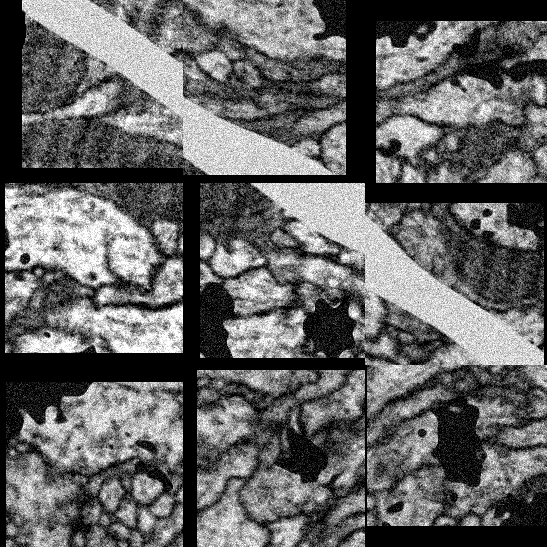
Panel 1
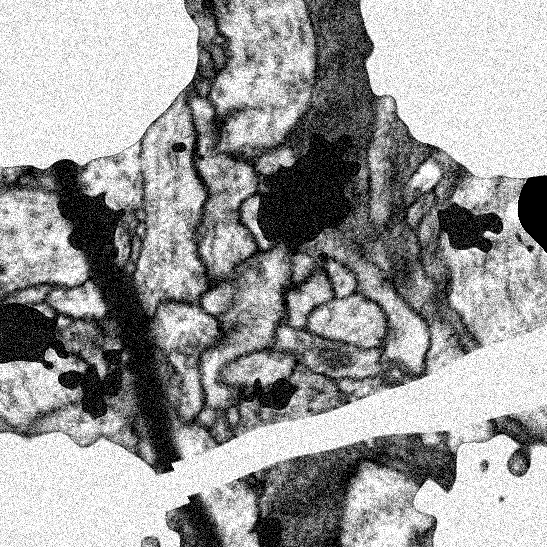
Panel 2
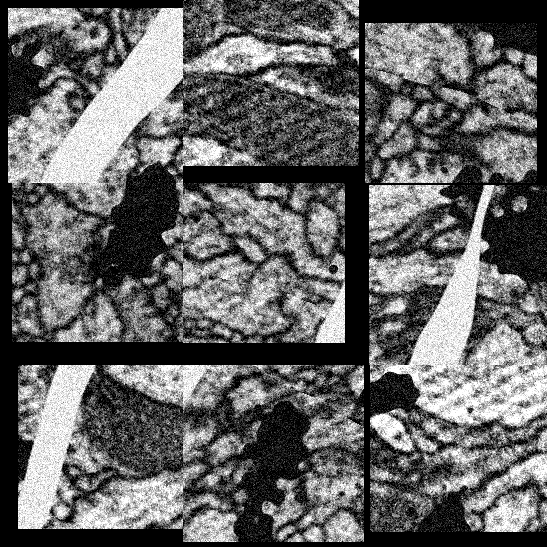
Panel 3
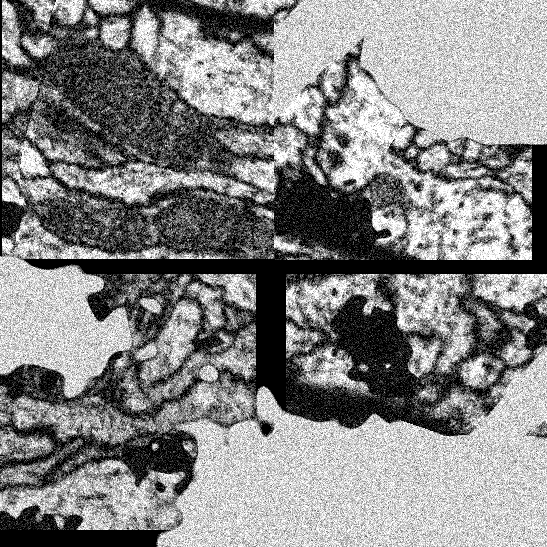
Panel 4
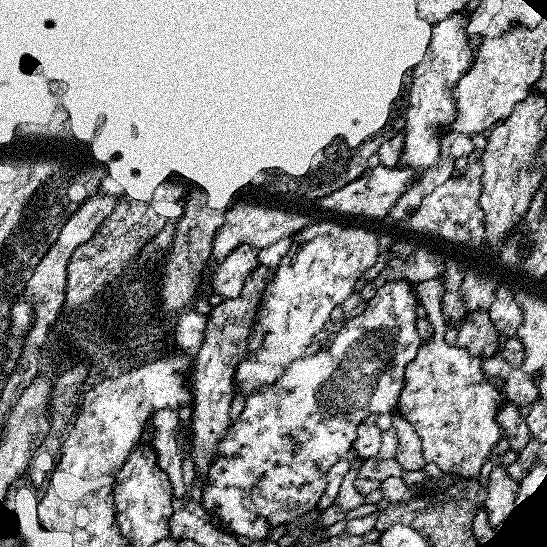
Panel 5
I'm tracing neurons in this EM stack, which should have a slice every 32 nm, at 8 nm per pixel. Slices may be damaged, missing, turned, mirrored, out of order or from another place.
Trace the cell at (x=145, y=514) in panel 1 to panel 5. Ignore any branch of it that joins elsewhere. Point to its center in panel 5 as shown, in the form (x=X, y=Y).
(x=408, y=453)

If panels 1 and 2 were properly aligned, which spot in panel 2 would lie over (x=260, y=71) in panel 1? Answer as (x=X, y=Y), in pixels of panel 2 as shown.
(x=427, y=216)

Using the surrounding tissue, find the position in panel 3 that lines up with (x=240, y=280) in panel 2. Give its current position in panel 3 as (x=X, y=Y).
(x=239, y=228)

